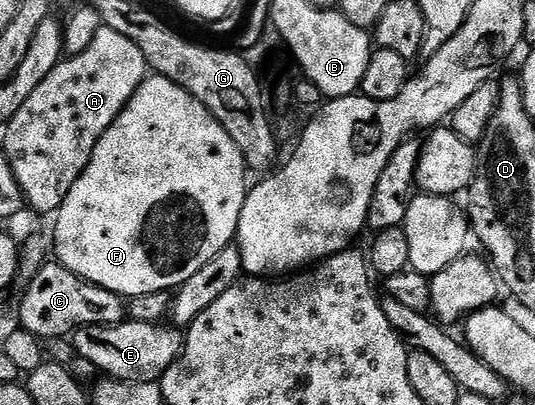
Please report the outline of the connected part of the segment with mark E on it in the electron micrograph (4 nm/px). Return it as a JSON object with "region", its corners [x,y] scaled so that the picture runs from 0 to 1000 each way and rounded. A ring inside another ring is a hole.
{"region":[[[239,788],[219,802],[155,802],[136,815],[133,840],[140,867],[179,906],[183,923],[213,941],[290,941],[327,896],[346,852],[340,815],[314,800],[260,798]]]}

